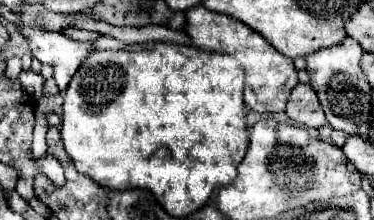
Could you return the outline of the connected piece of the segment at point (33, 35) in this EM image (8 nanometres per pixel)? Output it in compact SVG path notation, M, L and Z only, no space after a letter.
M20 20L16 26L22 32L22 36L28 40L34 58L54 68L54 80L60 86L60 90L64 90L92 46L88 42L86 44L74 42L60 32L50 32L42 28L24 28Z

